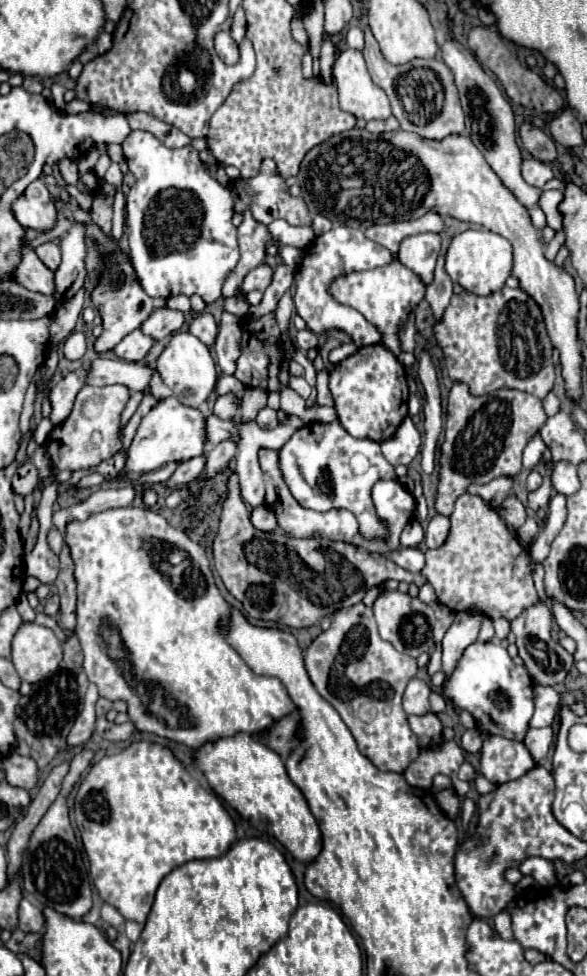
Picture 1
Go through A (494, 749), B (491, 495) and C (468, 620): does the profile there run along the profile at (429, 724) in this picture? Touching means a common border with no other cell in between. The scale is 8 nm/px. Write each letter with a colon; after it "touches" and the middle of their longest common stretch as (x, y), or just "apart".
A: apart
B: apart
C: apart

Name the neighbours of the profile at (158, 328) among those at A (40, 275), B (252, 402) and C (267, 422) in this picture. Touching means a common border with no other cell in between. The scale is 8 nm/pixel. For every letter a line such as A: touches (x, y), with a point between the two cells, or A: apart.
A: apart
B: apart
C: apart

